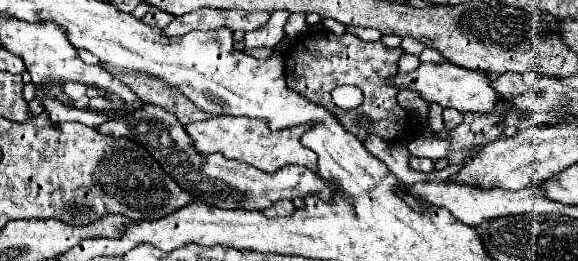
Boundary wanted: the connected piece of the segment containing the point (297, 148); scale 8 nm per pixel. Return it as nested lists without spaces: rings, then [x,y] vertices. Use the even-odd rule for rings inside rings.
[[[212,117],[206,121],[198,121],[198,123],[190,123],[186,127],[188,135],[194,141],[194,147],[198,153],[202,155],[210,155],[210,153],[222,153],[226,159],[236,159],[236,161],[244,161],[248,165],[254,165],[266,173],[274,173],[280,167],[286,165],[302,165],[314,173],[318,173],[318,165],[316,165],[316,153],[310,151],[308,147],[302,147],[300,143],[300,135],[302,131],[308,131],[310,127],[306,127],[306,123],[302,123],[302,127],[288,127],[282,131],[270,131],[270,127],[266,127],[264,119],[250,119],[250,117]]]

